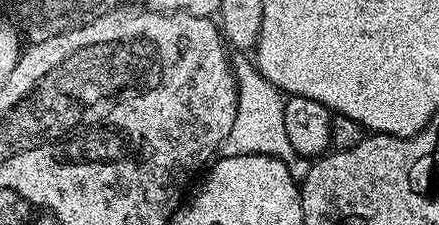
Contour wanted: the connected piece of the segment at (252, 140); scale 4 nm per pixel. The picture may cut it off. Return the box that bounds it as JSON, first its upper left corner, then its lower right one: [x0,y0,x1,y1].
[221,62,294,161]

